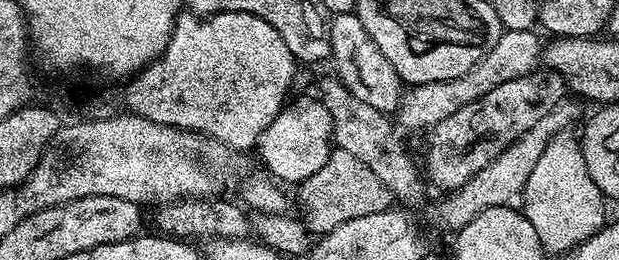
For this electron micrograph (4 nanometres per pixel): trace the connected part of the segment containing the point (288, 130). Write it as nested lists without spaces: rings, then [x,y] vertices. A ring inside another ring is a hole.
[[[317,97],[298,98],[294,102],[293,99],[287,101],[276,120],[272,120],[268,128],[264,128],[256,154],[262,157],[267,170],[265,173],[271,179],[282,184],[300,184],[308,176],[312,176],[312,172],[320,172],[320,168],[324,168],[332,149],[333,137],[332,116],[321,100]]]

